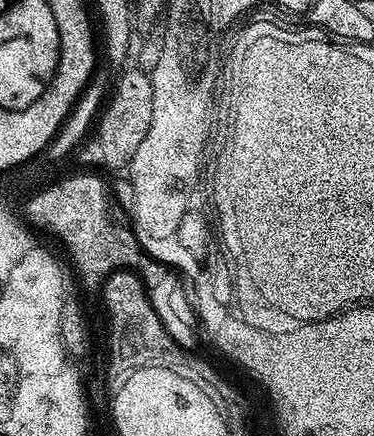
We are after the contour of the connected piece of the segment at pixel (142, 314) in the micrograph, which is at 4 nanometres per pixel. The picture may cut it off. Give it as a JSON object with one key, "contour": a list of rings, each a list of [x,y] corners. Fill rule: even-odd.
{"contour":[[[116,270],[104,281],[100,295],[110,315],[106,377],[110,387],[108,399],[112,405],[119,401],[126,380],[134,370],[142,367],[166,367],[166,371],[188,377],[209,390],[219,387],[219,371],[206,358],[199,357],[199,352],[182,348],[167,333],[152,305],[147,286],[138,273],[133,270]]]}

